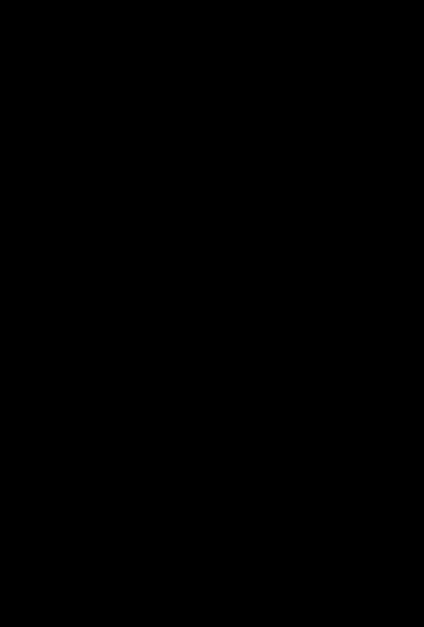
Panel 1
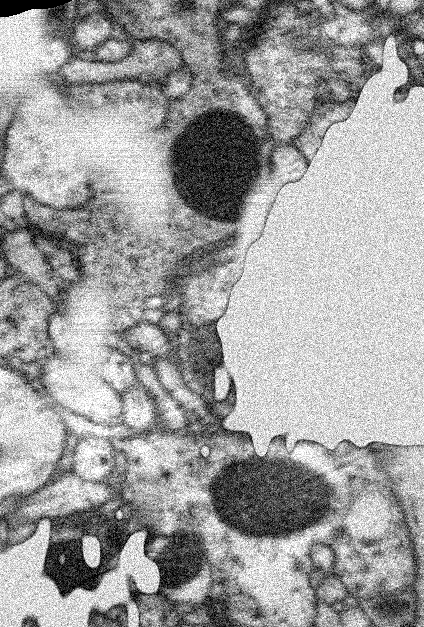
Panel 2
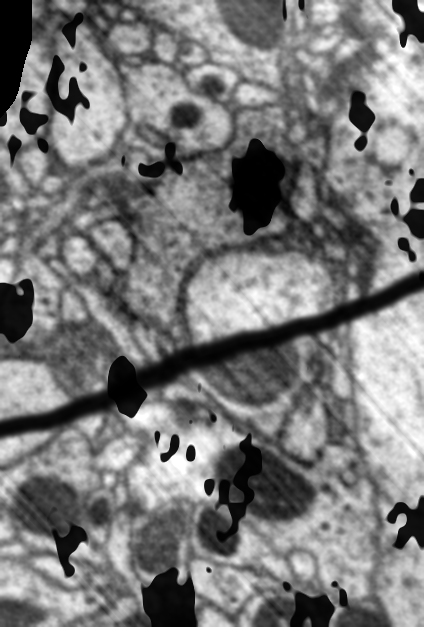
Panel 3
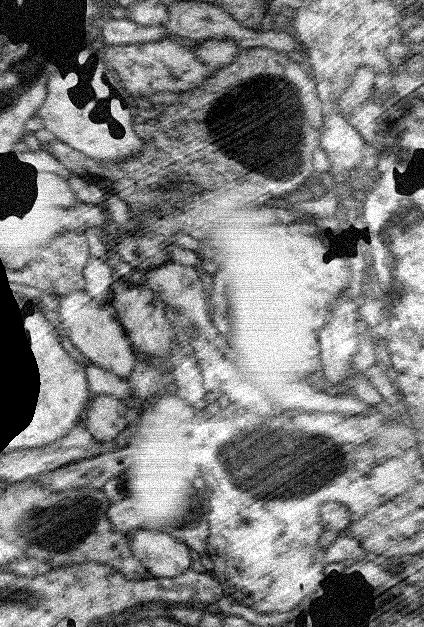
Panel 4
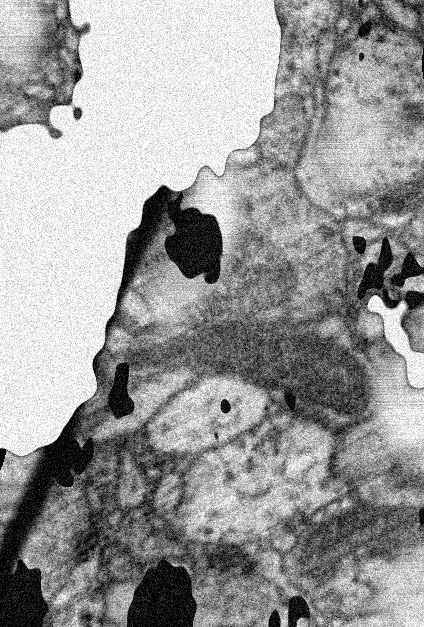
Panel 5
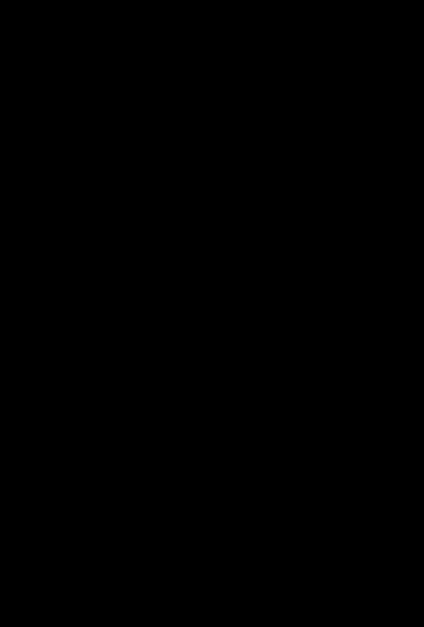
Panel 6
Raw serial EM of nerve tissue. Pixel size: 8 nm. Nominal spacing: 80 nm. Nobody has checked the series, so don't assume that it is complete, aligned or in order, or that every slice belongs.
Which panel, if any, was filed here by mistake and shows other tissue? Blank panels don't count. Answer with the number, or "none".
5

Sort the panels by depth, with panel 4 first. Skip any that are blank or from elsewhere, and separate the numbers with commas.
4, 2, 3

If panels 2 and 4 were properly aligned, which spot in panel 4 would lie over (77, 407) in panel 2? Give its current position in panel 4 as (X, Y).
(94, 360)

